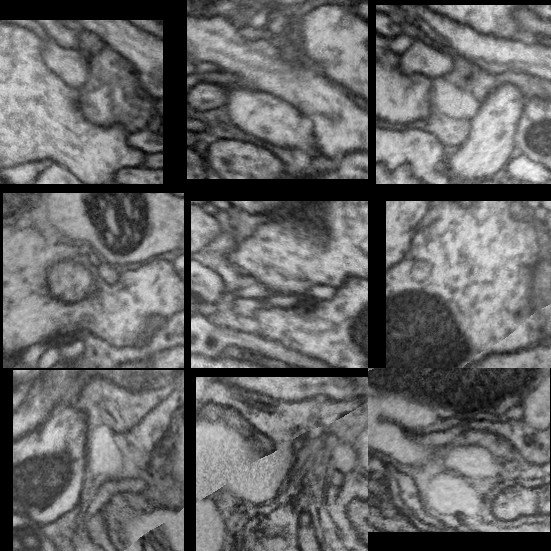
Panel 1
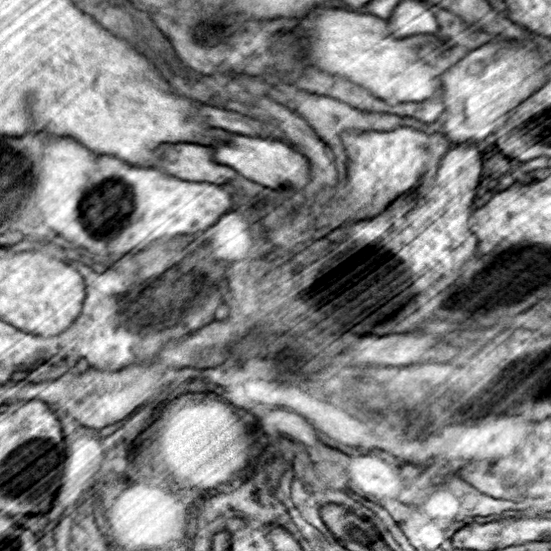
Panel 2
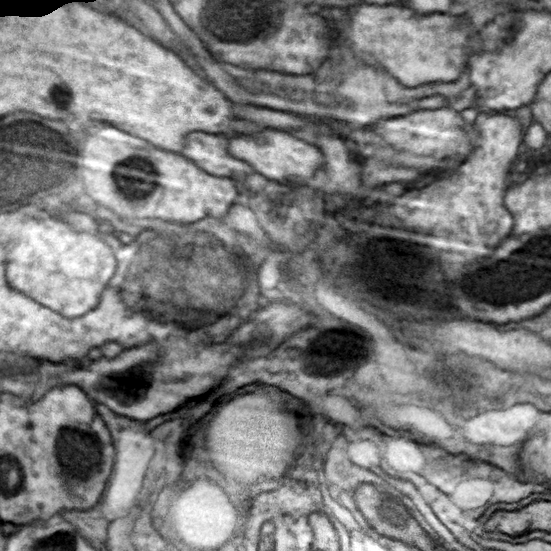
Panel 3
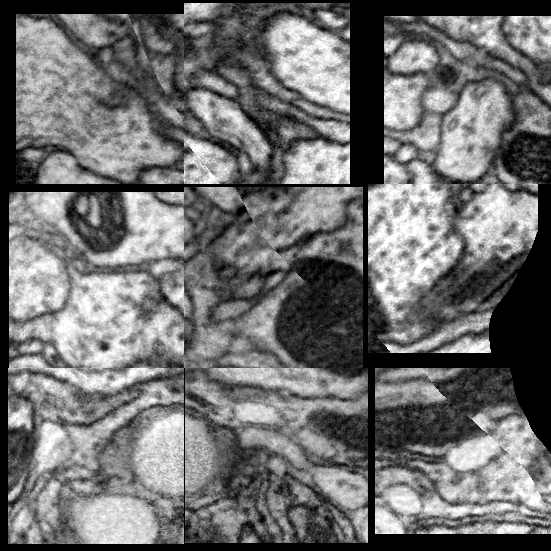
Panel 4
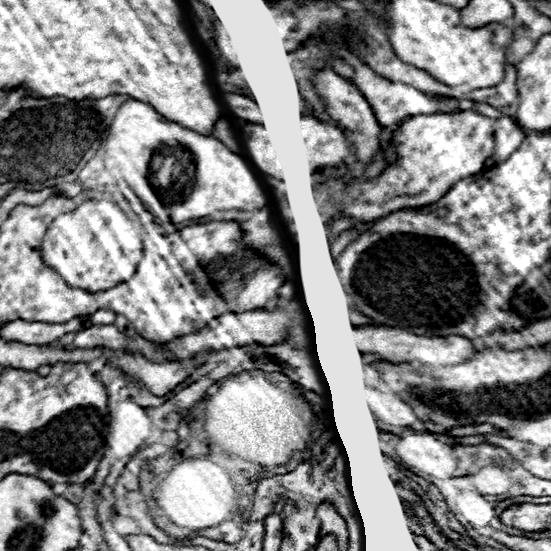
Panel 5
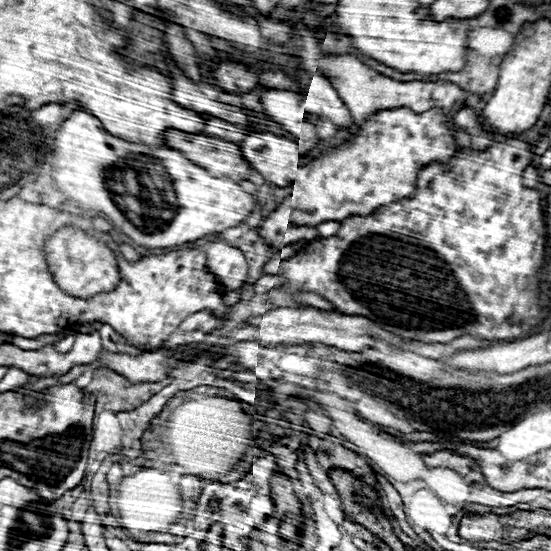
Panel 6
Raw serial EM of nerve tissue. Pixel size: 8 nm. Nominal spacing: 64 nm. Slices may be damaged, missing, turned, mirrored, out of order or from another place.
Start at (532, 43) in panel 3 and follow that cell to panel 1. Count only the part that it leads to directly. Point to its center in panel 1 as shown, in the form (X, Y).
(488, 150)

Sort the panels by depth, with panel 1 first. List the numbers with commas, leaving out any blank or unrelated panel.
1, 6, 4, 5, 2, 3

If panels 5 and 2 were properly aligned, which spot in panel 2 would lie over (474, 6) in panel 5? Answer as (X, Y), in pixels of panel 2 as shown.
(397, 18)

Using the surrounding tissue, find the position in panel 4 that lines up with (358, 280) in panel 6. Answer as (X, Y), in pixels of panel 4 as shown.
(299, 338)

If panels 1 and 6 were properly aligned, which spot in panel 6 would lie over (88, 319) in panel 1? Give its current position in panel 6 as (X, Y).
(104, 308)

